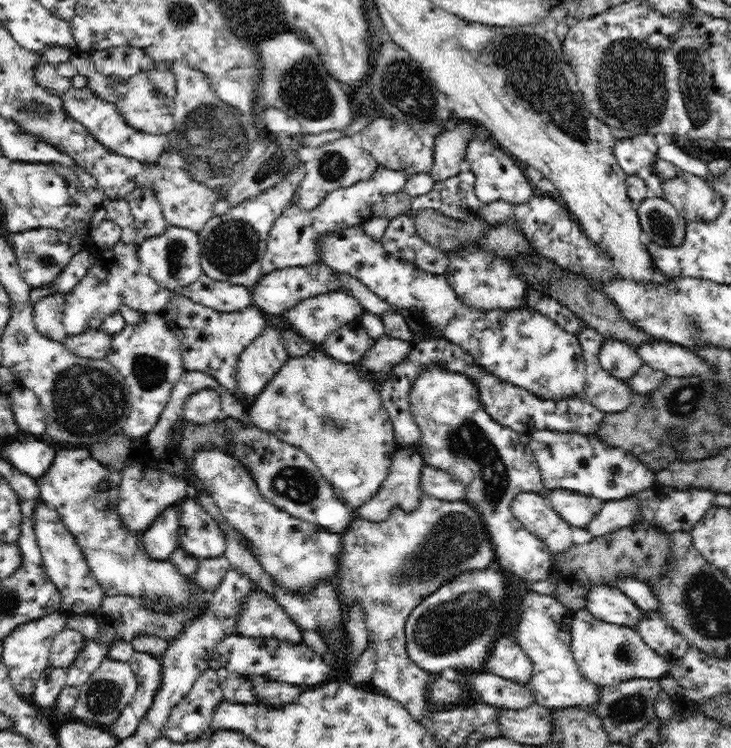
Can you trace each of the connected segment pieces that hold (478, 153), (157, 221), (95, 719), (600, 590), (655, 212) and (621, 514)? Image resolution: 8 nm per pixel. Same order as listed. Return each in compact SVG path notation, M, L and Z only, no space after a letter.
M474 136L466 146L465 160L470 163L475 176L475 193L483 204L490 204L496 200L505 200L510 204L524 203L537 193L525 175L524 165L498 146L494 146L492 142L482 141Z
M136 188L125 198L125 201L129 204L138 229L136 236L138 244L147 238L160 236L166 232L169 225L162 207L158 204L154 193L150 193L150 189Z
M105 659L89 676L89 679L79 689L79 695L69 718L92 726L112 725L122 714L123 710L137 692L136 674L133 673L129 662Z
M590 586L586 594L586 609L604 622L634 629L642 609L616 586Z
M650 195L636 209L645 242L652 241L662 247L683 243L688 220L666 199Z
M634 495L620 500L605 501L600 512L597 512L586 526L586 531L594 538L621 528L631 528L638 512L638 504L643 504L643 497L644 495Z

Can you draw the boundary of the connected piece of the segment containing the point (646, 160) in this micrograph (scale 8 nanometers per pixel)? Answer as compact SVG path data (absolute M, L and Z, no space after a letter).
M636 134L634 137L618 139L613 146L613 153L628 175L637 175L645 170L651 172L653 164L659 159L656 157L656 146L654 135Z

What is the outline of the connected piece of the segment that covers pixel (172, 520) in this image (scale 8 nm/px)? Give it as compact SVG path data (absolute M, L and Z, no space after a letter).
M180 503L170 505L142 533L142 548L146 549L148 558L158 562L170 561L170 556L178 548L179 507Z

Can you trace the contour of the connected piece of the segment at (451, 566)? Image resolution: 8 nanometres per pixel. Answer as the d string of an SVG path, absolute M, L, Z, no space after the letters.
M424 496L414 510L394 509L393 513L382 522L372 522L362 517L354 518L341 534L341 539L338 590L344 608L348 608L351 602L358 602L364 611L368 640L376 656L375 671L370 685L376 691L402 704L420 723L433 712L427 696L429 684L432 681L430 672L422 670L409 657L408 647L405 646L406 619L420 601L425 600L445 582L452 581L460 573L466 573L469 570L489 568L488 564L496 560L494 547L490 544L480 513L466 501L447 501Z

